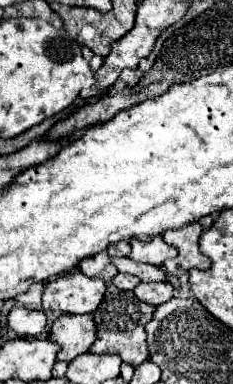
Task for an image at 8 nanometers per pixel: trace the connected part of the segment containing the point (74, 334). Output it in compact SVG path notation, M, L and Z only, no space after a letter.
M60 315L52 331L48 335L50 341L60 345L58 361L72 361L74 357L88 353L90 345L94 343L96 329L92 315Z

